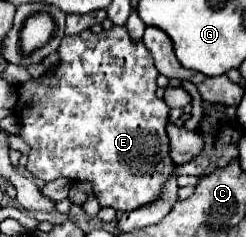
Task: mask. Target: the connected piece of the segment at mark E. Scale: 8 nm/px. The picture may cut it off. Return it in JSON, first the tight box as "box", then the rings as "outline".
{"box":[16,25,174,211],"outline":[[[114,25],[112,29],[104,29],[102,33],[92,33],[90,29],[80,33],[80,35],[72,35],[72,37],[64,37],[60,47],[60,65],[36,79],[30,79],[22,85],[16,87],[18,93],[18,103],[16,103],[16,117],[20,119],[20,137],[28,143],[30,153],[28,153],[28,165],[26,169],[30,171],[32,177],[42,179],[42,181],[52,181],[58,177],[72,177],[72,179],[80,179],[80,181],[92,181],[94,183],[94,195],[100,201],[100,207],[114,207],[114,209],[122,209],[122,211],[132,211],[136,207],[142,207],[144,203],[150,203],[152,199],[156,199],[158,191],[160,191],[160,183],[164,183],[168,179],[168,175],[172,173],[174,163],[168,159],[168,137],[166,137],[166,125],[168,125],[168,111],[170,107],[156,97],[156,67],[152,63],[152,55],[148,55],[148,49],[144,47],[142,41],[132,41],[128,35],[128,29],[124,25]]]}

